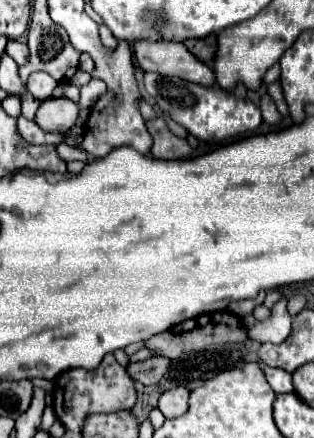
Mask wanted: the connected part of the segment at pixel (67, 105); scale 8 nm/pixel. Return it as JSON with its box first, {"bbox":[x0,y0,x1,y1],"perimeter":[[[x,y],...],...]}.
{"bbox":[35,97,79,133],"perimeter":[[[67,97],[61,99],[47,99],[41,103],[41,107],[37,109],[37,117],[35,123],[43,129],[43,131],[55,131],[55,133],[67,133],[75,121],[77,121],[77,113],[79,113],[79,105],[73,103]]]}

